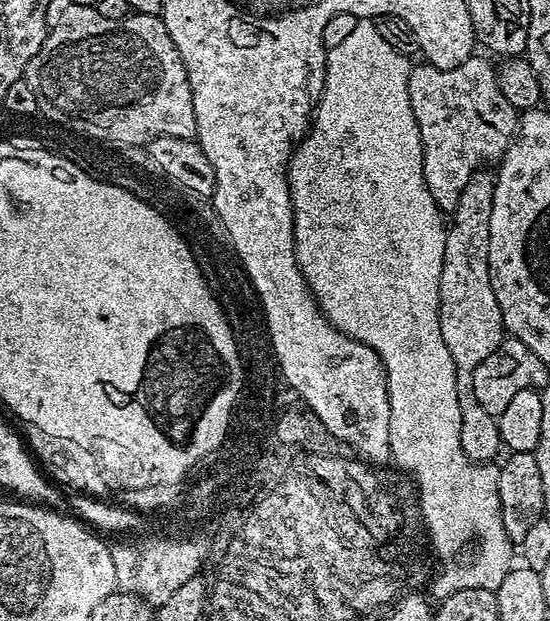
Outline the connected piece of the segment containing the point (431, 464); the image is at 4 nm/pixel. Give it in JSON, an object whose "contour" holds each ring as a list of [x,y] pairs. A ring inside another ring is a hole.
{"contour":[[[359,20],[353,32],[337,48],[327,51],[327,71],[325,72],[325,80],[323,81],[323,95],[319,98],[319,105],[316,106],[314,115],[311,119],[311,129],[308,130],[306,138],[295,147],[295,151],[291,154],[291,162],[287,165],[287,183],[289,184],[289,192],[291,193],[291,208],[295,213],[293,216],[293,236],[295,237],[295,259],[299,265],[299,271],[303,274],[304,280],[311,291],[312,297],[318,303],[318,307],[322,310],[324,317],[331,322],[336,329],[345,333],[350,338],[371,346],[382,358],[384,368],[387,370],[388,380],[388,396],[389,404],[391,405],[390,428],[395,435],[395,452],[398,454],[400,462],[404,466],[408,466],[418,474],[419,480],[414,485],[419,499],[419,514],[422,515],[423,523],[426,526],[426,533],[429,539],[429,546],[432,551],[435,550],[443,558],[455,558],[462,552],[463,546],[467,546],[472,542],[475,545],[475,562],[455,562],[451,566],[451,570],[443,570],[439,575],[434,575],[433,581],[430,583],[429,590],[436,594],[436,599],[442,600],[448,598],[453,592],[458,590],[468,590],[469,588],[485,588],[486,590],[498,590],[501,580],[505,580],[505,576],[513,568],[513,561],[511,562],[511,550],[513,554],[513,543],[507,539],[507,533],[503,528],[503,521],[501,520],[501,502],[499,500],[499,493],[497,492],[497,480],[499,479],[499,466],[495,464],[476,464],[471,459],[467,458],[465,452],[462,450],[461,444],[461,408],[458,407],[457,402],[457,372],[453,364],[453,356],[449,356],[449,348],[445,348],[445,336],[441,336],[441,320],[439,319],[439,289],[441,288],[441,264],[445,260],[445,240],[447,239],[447,231],[445,229],[445,214],[440,210],[439,206],[433,200],[433,196],[429,192],[429,188],[425,184],[425,176],[423,175],[423,149],[421,148],[421,132],[417,128],[417,120],[413,116],[413,108],[409,104],[409,84],[407,77],[410,76],[413,66],[408,55],[402,54],[394,50],[385,39],[381,36],[381,32],[377,32],[374,21]]]}

